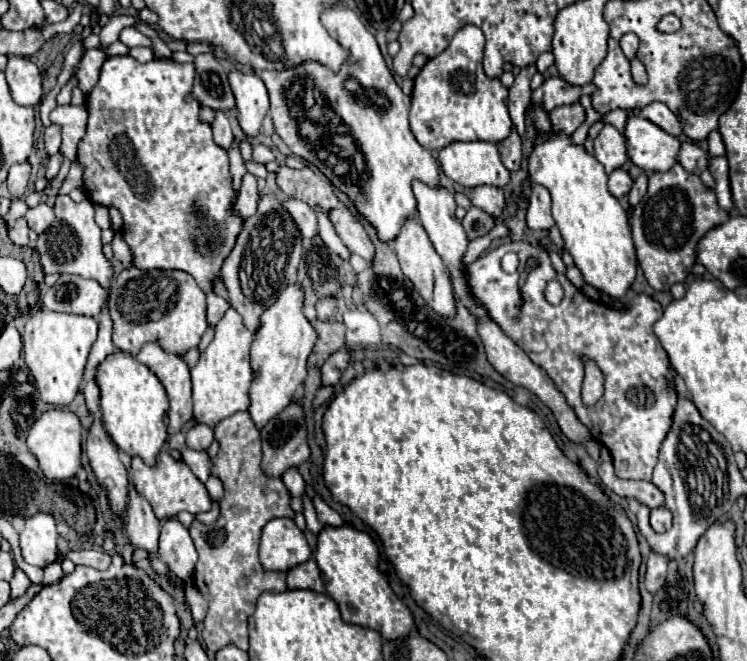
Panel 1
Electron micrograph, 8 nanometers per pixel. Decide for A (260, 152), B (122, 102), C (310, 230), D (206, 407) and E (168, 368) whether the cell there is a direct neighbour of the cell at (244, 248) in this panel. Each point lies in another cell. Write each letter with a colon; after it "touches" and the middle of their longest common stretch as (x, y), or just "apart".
A: apart
B: touches (231, 249)
C: touches (292, 219)
D: touches (242, 319)
E: apart

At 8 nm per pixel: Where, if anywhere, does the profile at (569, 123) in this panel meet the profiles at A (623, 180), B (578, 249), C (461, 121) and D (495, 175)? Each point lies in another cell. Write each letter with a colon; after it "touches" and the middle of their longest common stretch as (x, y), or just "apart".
A: apart
B: touches (556, 128)
C: apart
D: apart

